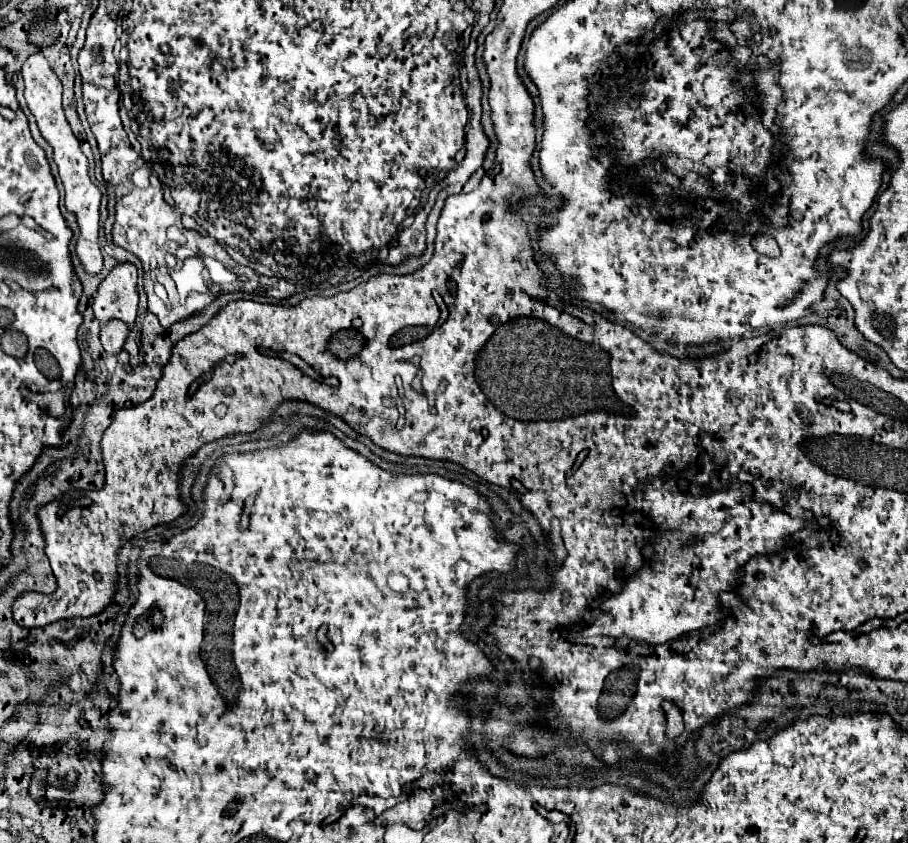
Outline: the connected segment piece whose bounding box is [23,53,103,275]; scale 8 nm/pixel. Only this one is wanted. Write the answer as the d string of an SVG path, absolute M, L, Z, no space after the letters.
M33 53L25 63L23 63L23 79L25 79L25 101L29 111L33 113L37 127L43 135L43 139L53 147L53 159L59 167L59 177L65 187L65 207L75 213L77 223L79 223L79 239L75 245L75 255L79 257L85 273L97 275L103 269L103 257L97 245L97 231L99 231L99 203L101 203L101 191L91 183L87 175L87 157L83 155L77 137L73 135L63 107L61 107L61 93L63 85L59 77L53 73L49 67L47 59L41 53Z

